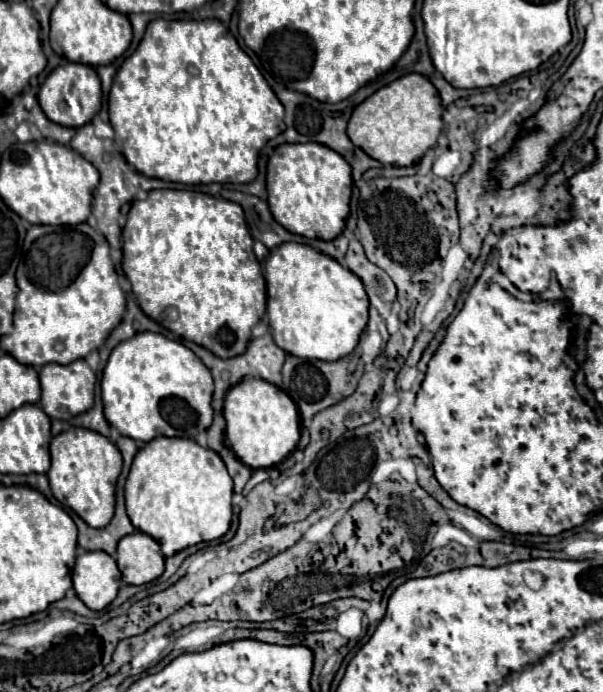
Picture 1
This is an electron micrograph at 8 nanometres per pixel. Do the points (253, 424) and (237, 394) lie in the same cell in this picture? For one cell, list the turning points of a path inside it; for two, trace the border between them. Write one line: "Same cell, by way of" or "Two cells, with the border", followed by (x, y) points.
Same cell, by way of (244, 411)

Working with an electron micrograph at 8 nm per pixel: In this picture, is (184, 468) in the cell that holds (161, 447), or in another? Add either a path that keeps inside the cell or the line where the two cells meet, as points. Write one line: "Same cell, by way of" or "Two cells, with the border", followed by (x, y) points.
Same cell, by way of (177, 468)

